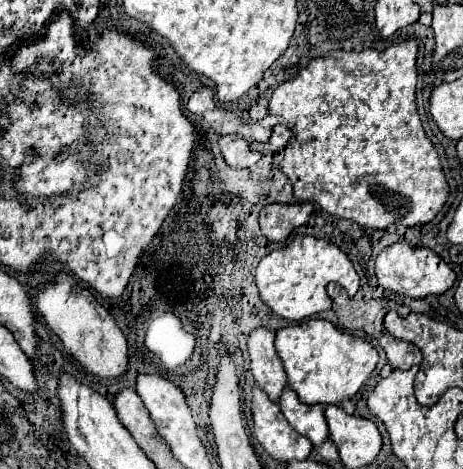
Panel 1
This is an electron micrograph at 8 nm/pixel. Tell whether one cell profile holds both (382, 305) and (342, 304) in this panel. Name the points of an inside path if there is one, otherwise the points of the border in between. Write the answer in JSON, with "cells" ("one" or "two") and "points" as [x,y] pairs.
{"cells":"one","points":[[362,309]]}

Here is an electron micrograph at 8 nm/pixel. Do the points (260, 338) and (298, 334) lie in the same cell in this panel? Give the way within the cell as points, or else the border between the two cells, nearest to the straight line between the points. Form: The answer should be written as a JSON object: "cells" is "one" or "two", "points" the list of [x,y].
{"cells":"two","points":[[276,331],[274,344],[277,353],[281,358],[285,373],[287,374],[288,386]]}

